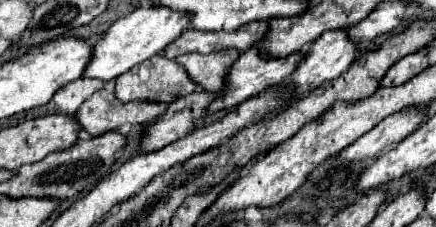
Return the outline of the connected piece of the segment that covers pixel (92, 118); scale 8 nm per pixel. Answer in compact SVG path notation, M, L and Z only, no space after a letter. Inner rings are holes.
M96 90L80 108L78 124L90 134L100 136L124 124L146 124L164 114L168 104L154 102L120 102L108 90Z

